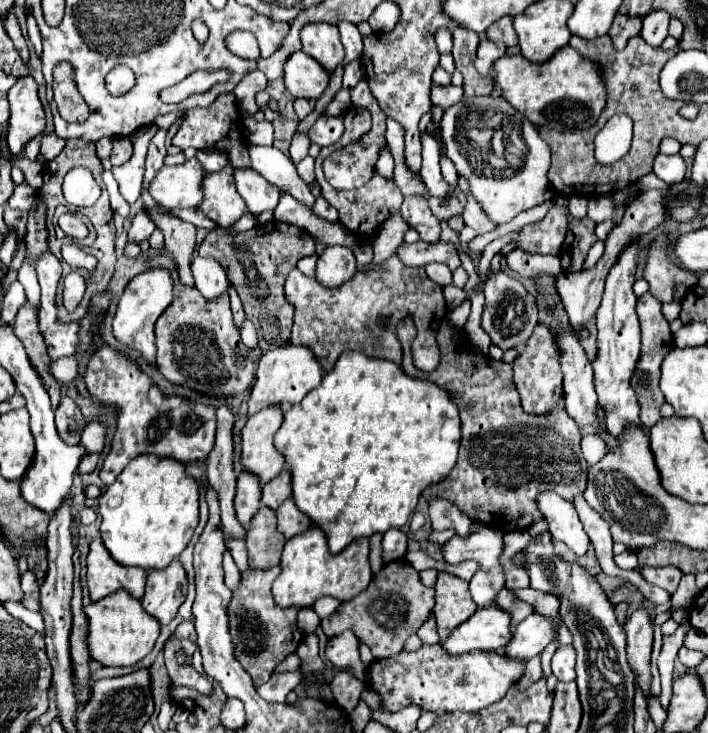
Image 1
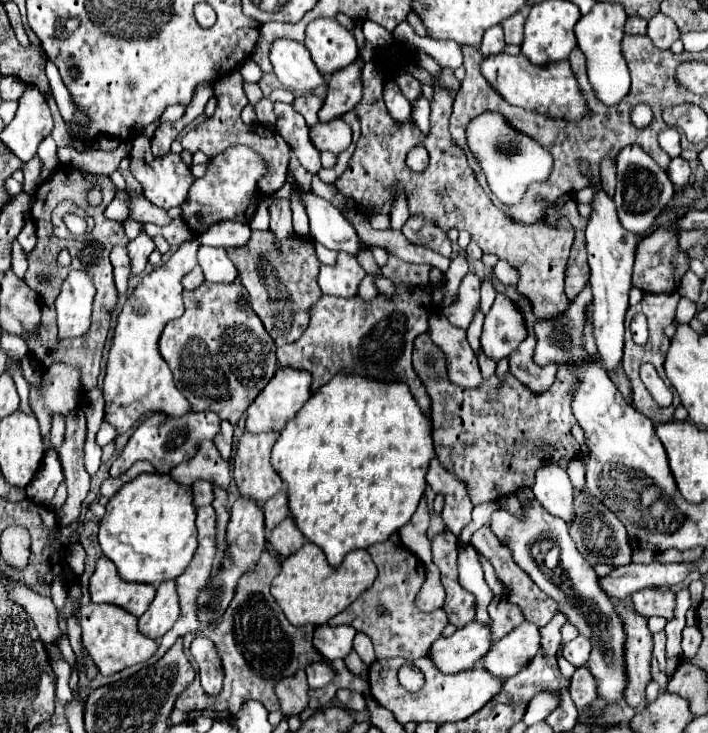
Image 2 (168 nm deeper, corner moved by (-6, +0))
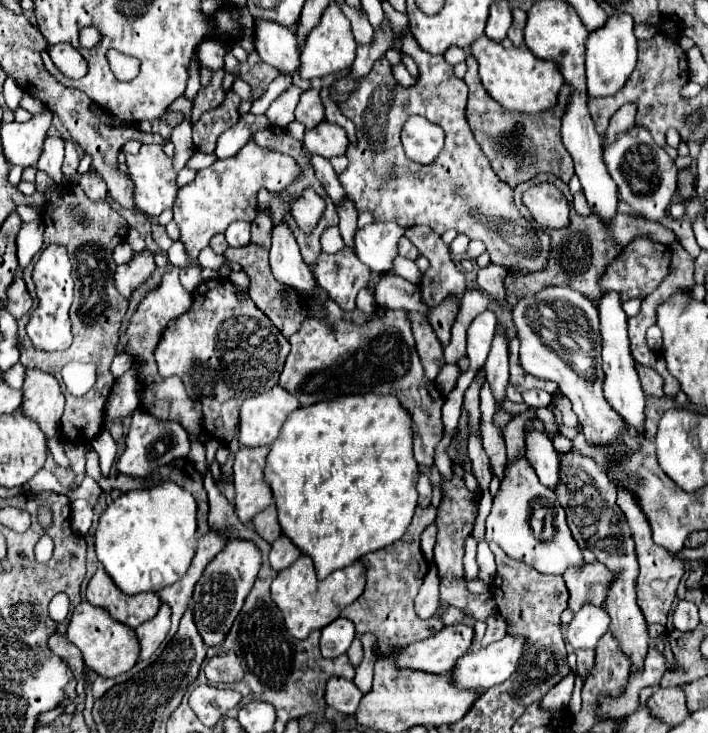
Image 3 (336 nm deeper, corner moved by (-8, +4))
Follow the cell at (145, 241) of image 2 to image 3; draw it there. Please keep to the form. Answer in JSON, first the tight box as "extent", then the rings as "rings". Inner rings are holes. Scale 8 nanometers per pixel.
{"extent":[113,251,155,299],"rings":[[[149,251],[137,253],[131,263],[121,265],[121,267],[115,269],[115,275],[113,275],[113,277],[115,277],[115,287],[117,287],[117,291],[119,291],[125,299],[129,299],[131,293],[149,279],[149,275],[153,273],[153,269],[155,269],[153,255],[151,255]]]}

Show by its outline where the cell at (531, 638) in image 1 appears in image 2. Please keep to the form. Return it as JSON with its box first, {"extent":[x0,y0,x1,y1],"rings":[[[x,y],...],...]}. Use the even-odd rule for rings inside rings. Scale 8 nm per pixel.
{"extent":[481,621,541,679],"rings":[[[525,621],[521,627],[513,629],[509,635],[493,643],[487,659],[483,657],[481,665],[489,669],[493,675],[509,679],[517,675],[537,653],[541,647],[539,627]]]}

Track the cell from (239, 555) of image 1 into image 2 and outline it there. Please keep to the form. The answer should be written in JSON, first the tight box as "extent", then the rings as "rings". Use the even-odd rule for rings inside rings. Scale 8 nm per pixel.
{"extent":[193,481,215,507],"rings":[[[199,481],[197,485],[193,485],[193,493],[195,493],[195,505],[201,507],[201,505],[207,505],[207,503],[213,503],[215,499],[215,493],[213,493],[213,485],[209,485],[207,481]]]}

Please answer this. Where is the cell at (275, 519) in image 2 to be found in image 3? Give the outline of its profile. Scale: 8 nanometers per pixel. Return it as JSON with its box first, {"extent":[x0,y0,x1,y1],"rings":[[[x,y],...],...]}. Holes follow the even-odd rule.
{"extent":[253,505,281,543],"rings":[[[269,505],[265,513],[259,513],[259,517],[255,517],[253,521],[253,527],[261,539],[265,539],[267,543],[273,543],[281,535],[279,523],[275,521],[275,505]]]}

